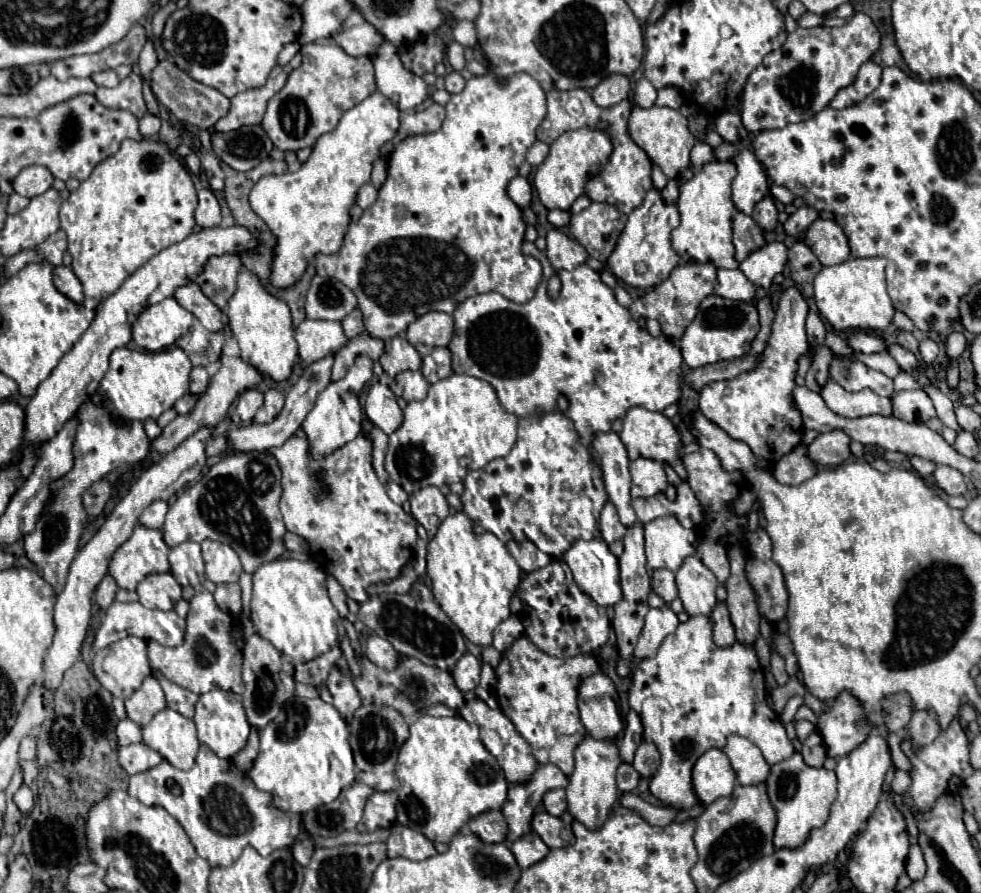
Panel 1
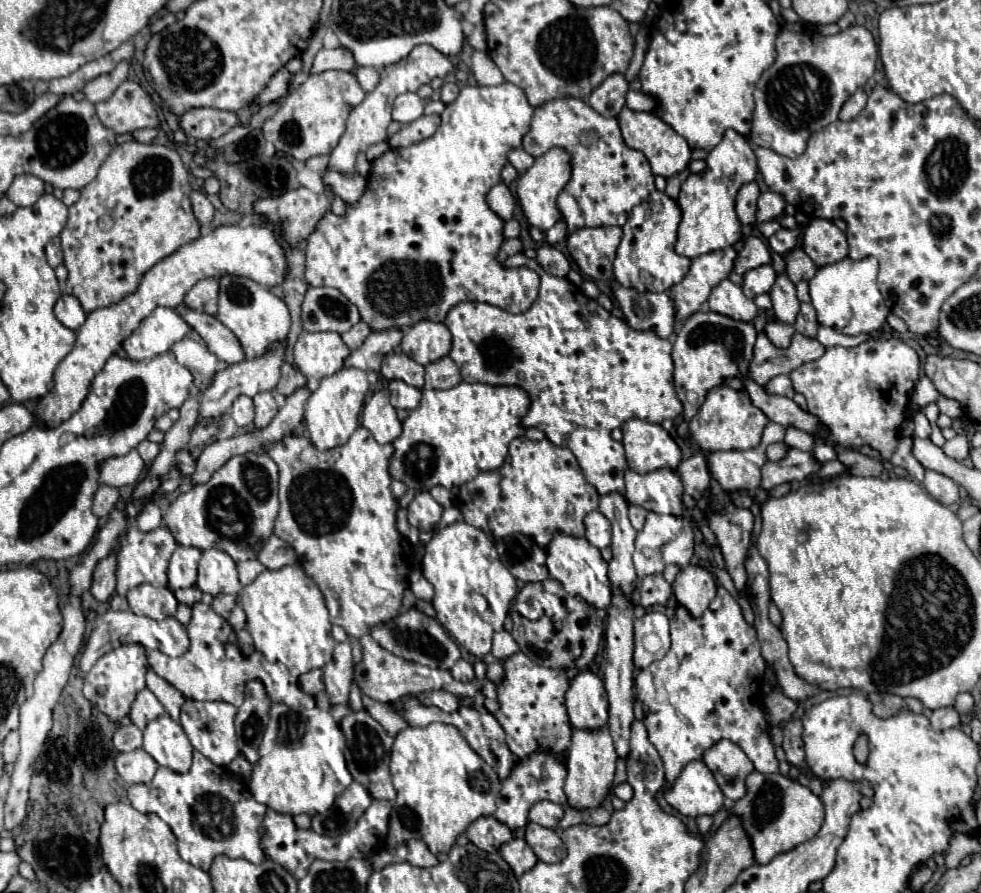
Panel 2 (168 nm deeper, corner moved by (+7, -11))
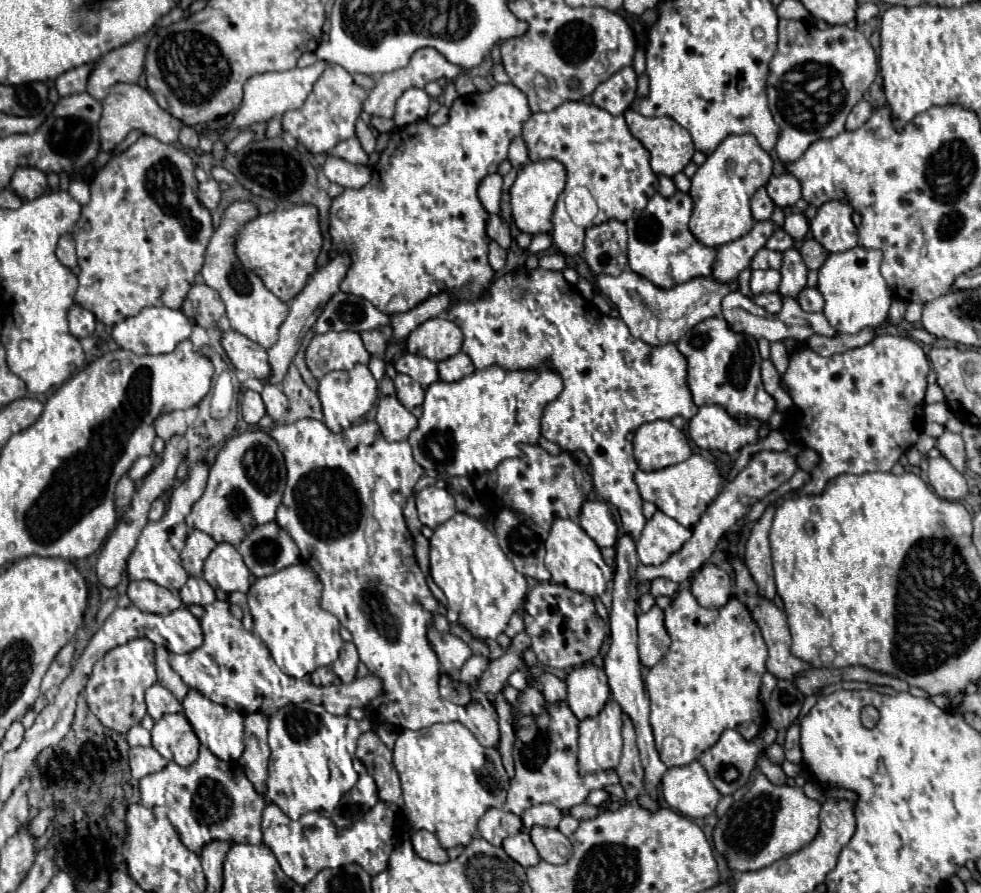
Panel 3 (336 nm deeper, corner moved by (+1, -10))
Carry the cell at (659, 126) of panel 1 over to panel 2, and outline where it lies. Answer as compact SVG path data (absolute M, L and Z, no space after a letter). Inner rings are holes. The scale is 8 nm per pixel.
M624 107L618 115L620 121L620 129L622 129L622 137L626 141L626 145L630 149L642 151L652 167L654 175L660 175L664 179L678 175L680 171L684 171L690 163L690 147L686 143L684 137L680 137L668 123L664 123L658 115L654 113L638 113L632 111L630 107Z

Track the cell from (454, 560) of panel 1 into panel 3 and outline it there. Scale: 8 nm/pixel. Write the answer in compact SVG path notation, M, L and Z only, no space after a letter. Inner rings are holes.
M456 512L450 520L434 528L434 534L430 536L430 576L446 594L446 606L458 612L460 624L464 624L464 628L480 640L496 638L498 634L502 634L508 626L510 616L522 608L528 592L526 578L514 570L514 566L498 546L498 538L480 520L464 512Z

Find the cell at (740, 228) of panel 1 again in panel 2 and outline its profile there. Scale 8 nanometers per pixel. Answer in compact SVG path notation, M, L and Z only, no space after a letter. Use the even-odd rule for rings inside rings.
M752 235L742 237L742 243L744 245L734 261L734 271L738 275L744 275L746 271L750 271L754 267L770 263L770 251L768 251L768 247L764 247L764 243L758 237L752 237Z

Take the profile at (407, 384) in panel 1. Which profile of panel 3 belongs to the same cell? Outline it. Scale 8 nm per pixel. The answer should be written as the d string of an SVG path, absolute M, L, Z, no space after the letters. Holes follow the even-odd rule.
M396 374L394 386L396 386L396 392L398 392L398 400L408 410L412 410L414 406L420 406L424 402L424 388L418 382L414 382L410 376Z

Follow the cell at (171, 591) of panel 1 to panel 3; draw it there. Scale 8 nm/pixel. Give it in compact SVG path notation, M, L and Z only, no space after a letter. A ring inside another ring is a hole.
M152 580L130 582L128 598L142 612L152 612L152 614L170 614L172 610L182 606L182 600L176 592L170 592L168 588L162 588Z

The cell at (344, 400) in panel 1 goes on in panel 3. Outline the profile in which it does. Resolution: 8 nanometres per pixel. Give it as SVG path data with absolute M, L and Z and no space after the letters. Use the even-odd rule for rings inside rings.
M356 364L352 370L328 372L320 380L318 396L322 402L322 410L324 410L324 424L332 432L340 432L340 430L356 424L375 405L379 398L379 391L378 384L376 384L372 372L368 370L368 366Z

